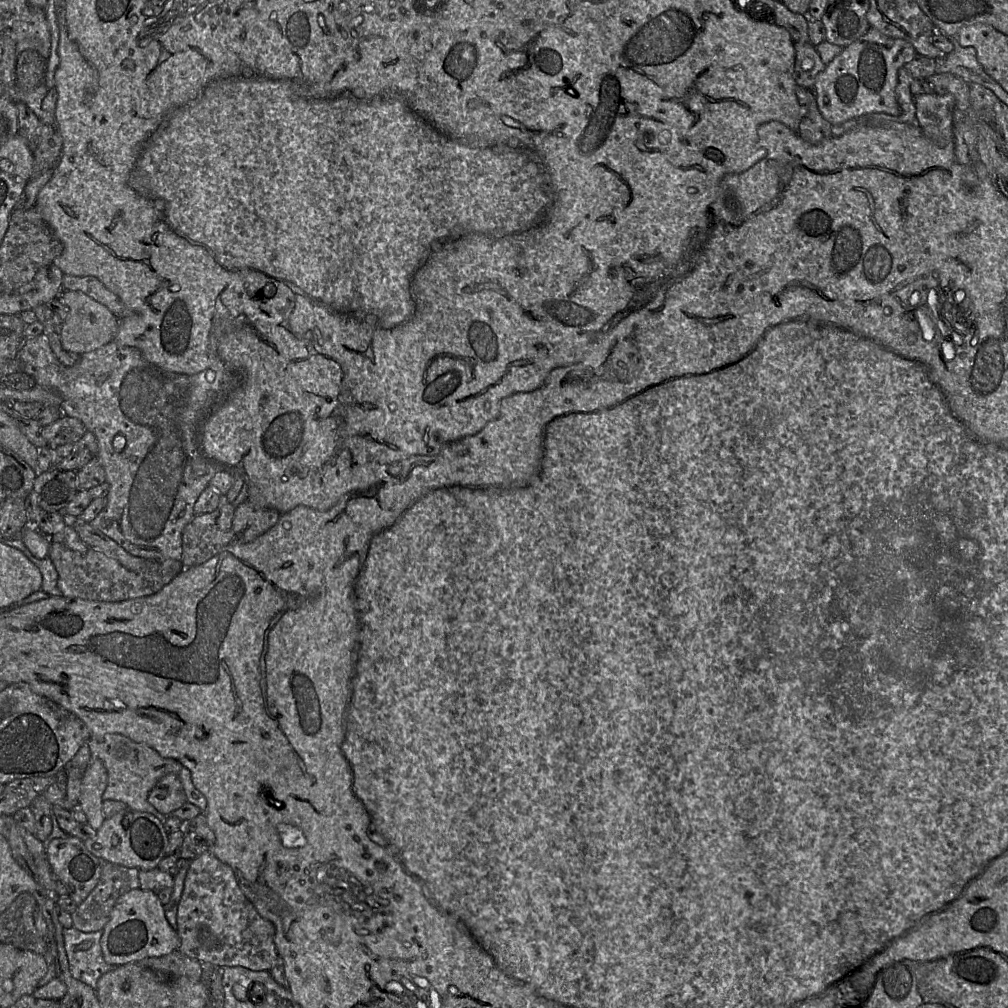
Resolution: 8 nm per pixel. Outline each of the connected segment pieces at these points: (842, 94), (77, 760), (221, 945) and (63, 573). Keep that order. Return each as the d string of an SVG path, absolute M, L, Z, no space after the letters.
M870 27L863 37L843 48L816 76L812 91L822 116L832 125L873 113L899 116L901 110L895 92L898 72L917 55L909 42L890 38Z
M110 733L103 736L91 736L88 743L84 743L80 747L69 765L65 768L67 776L70 768L81 769L81 771L84 771L91 758L101 760L107 770L108 781L106 789L102 795L103 801L122 801L127 805L128 809L150 813L163 824L163 821L167 816L161 814L148 802L148 794L162 777L173 773L180 779L187 801L199 807L201 812L205 812L207 809L207 800L194 786L190 771L178 760L160 756L160 754L150 746L137 743L118 733Z
M206 851L189 862L177 911L178 950L199 962L269 971L278 957L273 924L259 915L240 889L232 868Z
M55 542L50 544L48 557L58 573L57 586L61 596L102 602L121 602L153 595L184 568L180 560L147 560L147 567L143 572L134 572L95 548L80 553Z

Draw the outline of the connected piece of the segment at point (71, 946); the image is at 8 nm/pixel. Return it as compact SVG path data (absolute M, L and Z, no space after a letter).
M64 928L63 938L71 975L96 990L99 978L120 965L108 964L102 955L102 930L82 932Z

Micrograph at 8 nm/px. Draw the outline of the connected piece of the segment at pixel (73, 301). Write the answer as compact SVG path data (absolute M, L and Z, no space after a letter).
M62 290L58 299L69 308L69 314L62 323L61 330L61 344L65 351L82 355L114 340L119 319L107 307L81 291Z

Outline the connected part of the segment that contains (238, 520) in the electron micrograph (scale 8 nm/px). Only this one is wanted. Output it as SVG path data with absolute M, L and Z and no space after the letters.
M246 500L235 508L232 521L234 541L249 543L273 528L280 518L277 510L260 508Z

